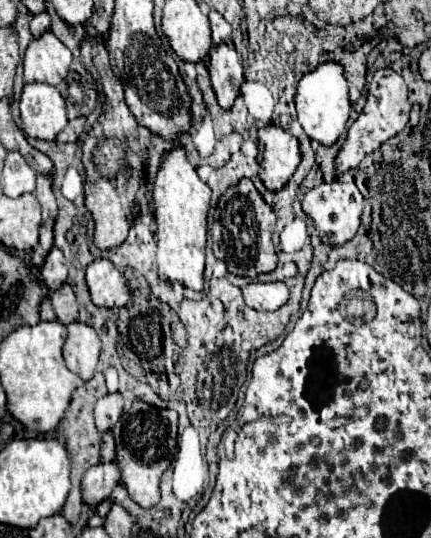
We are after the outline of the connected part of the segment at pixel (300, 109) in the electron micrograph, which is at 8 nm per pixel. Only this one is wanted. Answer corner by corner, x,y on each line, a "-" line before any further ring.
326,61
320,63
314,71
310,71
308,75
304,75
298,81
296,87
296,113
298,113
298,121
304,127
306,135
310,139
320,141
322,145
332,145
350,115
350,101
348,101
348,83
344,77
344,67
338,61

